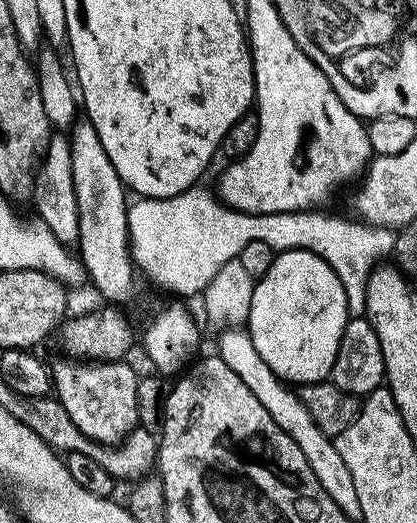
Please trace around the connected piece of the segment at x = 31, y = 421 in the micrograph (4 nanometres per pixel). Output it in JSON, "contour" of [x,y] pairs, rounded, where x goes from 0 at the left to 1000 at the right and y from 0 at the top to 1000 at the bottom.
{"contour":[[[120,765],[110,771],[115,790],[101,780],[86,780],[84,771],[67,769],[58,780],[58,792],[50,793],[50,805],[89,830],[110,849],[129,860],[161,866],[197,866],[218,872],[228,883],[269,910],[276,920],[312,918],[317,922],[348,912],[350,899],[372,889],[376,881],[376,836],[360,830],[343,815],[326,815],[295,841],[283,843],[271,853],[247,853],[230,849],[221,841],[209,841],[206,834],[192,830],[182,815],[173,813],[173,803],[163,799],[161,788],[146,771],[137,765]]]}

